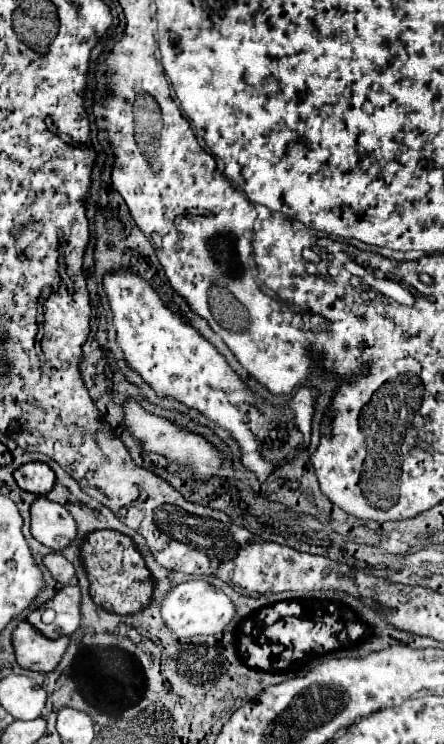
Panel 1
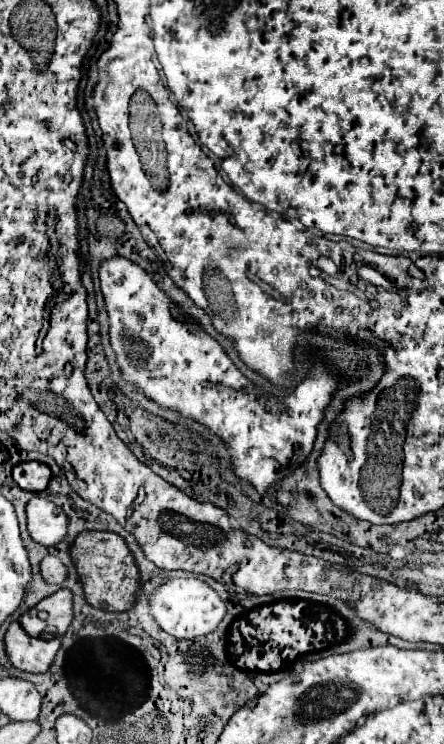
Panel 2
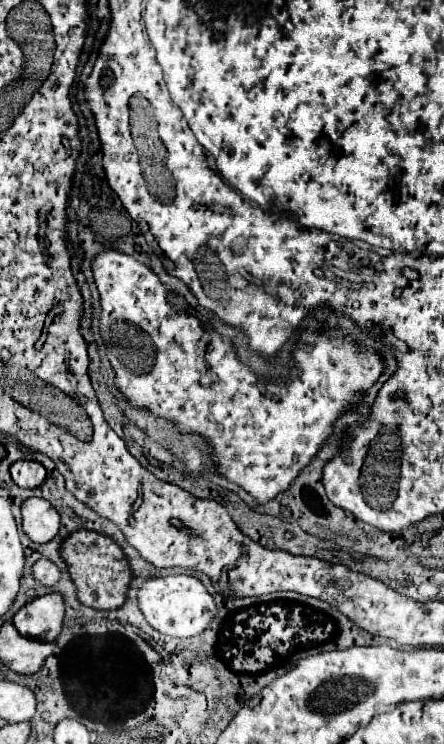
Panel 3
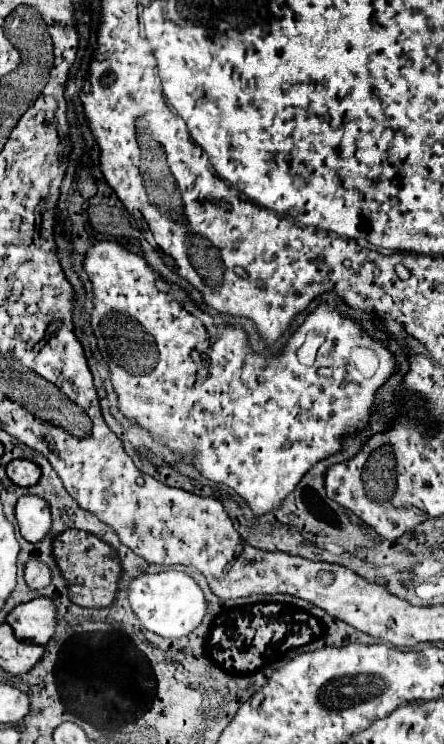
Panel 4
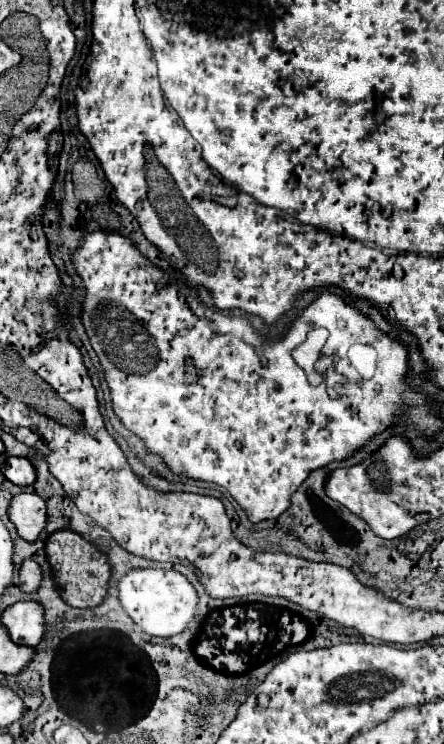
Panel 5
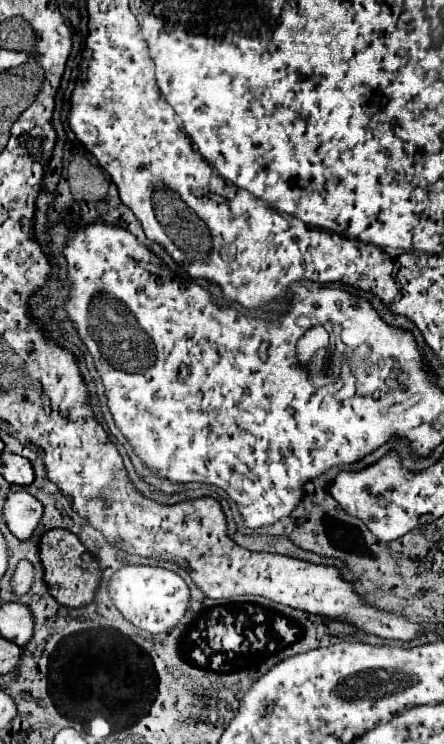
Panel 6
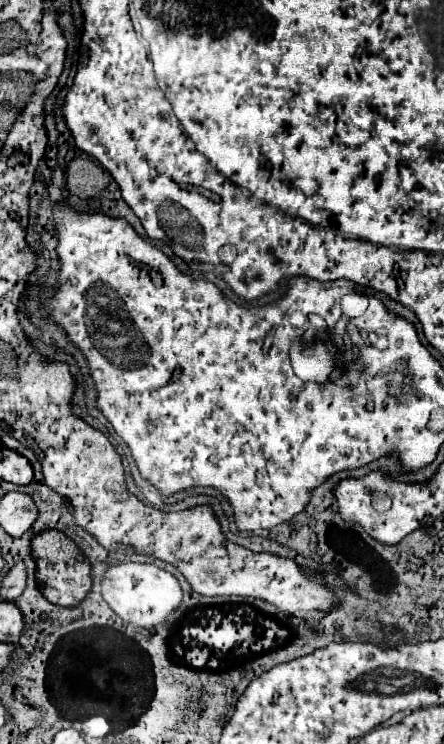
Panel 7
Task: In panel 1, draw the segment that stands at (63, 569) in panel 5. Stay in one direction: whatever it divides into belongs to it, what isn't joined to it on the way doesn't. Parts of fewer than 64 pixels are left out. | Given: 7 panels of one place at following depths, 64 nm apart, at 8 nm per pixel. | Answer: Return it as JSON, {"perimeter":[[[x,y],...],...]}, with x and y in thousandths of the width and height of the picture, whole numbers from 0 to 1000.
{"perimeter":[[[216,712],[185,734],[185,755],[203,777],[207,806],[257,825],[302,825],[338,815],[351,782],[293,720],[261,712]]]}

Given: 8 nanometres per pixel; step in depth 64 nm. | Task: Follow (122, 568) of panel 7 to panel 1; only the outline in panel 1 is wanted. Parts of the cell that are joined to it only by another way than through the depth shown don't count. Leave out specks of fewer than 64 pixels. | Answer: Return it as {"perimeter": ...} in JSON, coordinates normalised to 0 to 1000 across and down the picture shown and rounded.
{"perimeter":[[[428,780],[401,785],[378,796],[374,806],[365,809],[365,831],[401,858],[428,858],[446,852],[491,852],[518,839],[527,828],[532,828],[527,809],[495,790],[459,780]]]}

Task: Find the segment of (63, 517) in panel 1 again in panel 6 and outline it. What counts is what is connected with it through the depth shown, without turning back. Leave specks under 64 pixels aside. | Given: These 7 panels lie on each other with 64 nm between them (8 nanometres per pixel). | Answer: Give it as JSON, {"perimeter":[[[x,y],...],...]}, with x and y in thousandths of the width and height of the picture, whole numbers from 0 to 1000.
{"perimeter":[[[27,661],[9,677],[9,699],[45,726],[63,726],[77,718],[95,702],[95,688],[95,675],[63,661]]]}

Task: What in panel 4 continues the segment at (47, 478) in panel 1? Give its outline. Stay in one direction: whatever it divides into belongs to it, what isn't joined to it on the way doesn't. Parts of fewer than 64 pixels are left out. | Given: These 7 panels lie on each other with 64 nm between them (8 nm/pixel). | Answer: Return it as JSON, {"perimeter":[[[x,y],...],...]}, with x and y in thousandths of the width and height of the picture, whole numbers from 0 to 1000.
{"perimeter":[[[27,618],[23,626],[14,626],[14,634],[41,653],[81,653],[95,640],[95,629],[68,618]]]}

